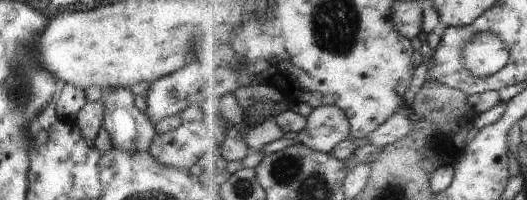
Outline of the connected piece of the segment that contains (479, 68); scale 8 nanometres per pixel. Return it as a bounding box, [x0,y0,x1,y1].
[463,32,509,78]

